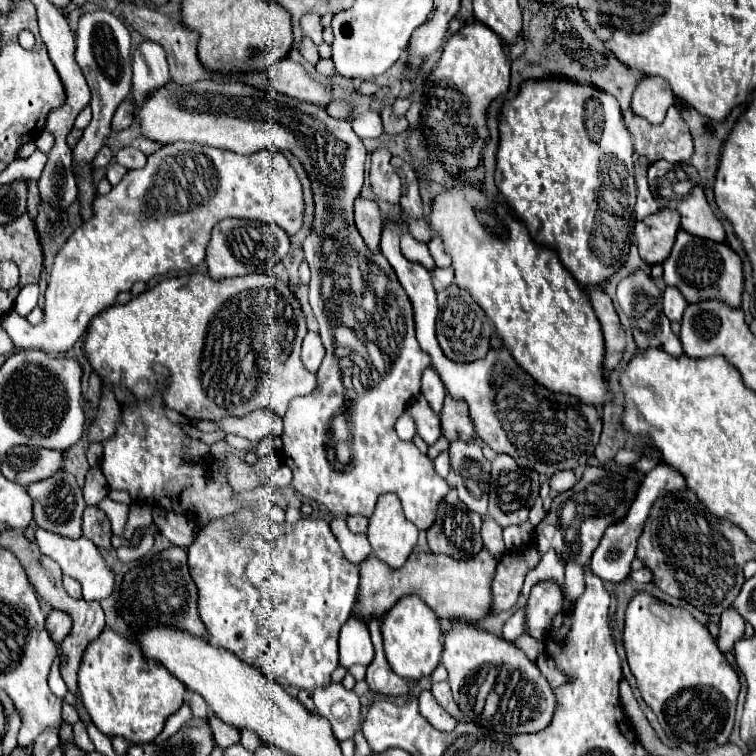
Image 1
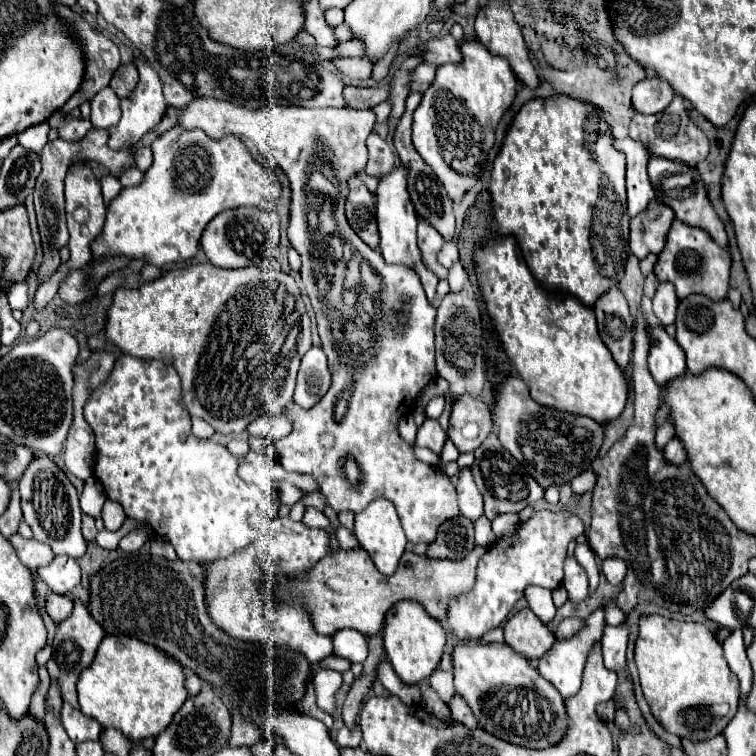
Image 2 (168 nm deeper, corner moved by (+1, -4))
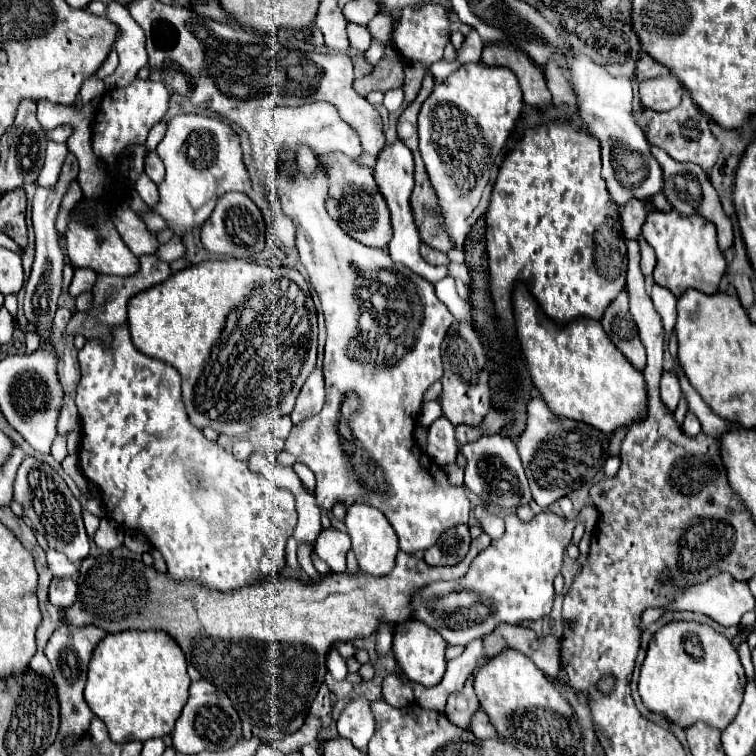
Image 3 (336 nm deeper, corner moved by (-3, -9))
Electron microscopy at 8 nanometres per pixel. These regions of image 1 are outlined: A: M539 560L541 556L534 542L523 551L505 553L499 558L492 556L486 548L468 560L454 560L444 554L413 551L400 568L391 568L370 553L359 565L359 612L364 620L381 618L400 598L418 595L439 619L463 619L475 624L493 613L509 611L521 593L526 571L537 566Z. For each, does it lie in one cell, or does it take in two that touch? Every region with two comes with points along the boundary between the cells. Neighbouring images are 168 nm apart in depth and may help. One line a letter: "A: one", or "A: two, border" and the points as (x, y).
A: two, border (498, 558), (493, 581), (490, 585), (492, 593), (490, 611), (492, 613)

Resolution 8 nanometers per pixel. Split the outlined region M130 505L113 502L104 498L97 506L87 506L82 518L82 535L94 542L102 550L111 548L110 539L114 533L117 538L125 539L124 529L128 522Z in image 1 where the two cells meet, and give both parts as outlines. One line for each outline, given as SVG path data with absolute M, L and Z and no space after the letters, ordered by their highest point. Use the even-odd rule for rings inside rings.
M104 498L98 507L107 514L107 519L111 521L112 532L117 538L125 539L124 529L128 522L128 515L130 512L130 505L113 502L110 498Z
M87 506L85 508L81 525L82 535L94 542L95 547L102 550L111 548L112 538L111 521L107 519L107 514L97 506Z

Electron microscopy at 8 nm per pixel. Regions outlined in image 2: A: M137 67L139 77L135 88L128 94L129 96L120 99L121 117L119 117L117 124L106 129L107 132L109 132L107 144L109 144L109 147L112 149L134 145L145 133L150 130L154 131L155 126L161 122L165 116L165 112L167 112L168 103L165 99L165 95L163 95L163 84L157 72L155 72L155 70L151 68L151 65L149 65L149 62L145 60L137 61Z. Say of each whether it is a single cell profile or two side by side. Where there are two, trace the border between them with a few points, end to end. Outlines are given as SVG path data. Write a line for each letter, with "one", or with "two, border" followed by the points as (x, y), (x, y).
A: one

